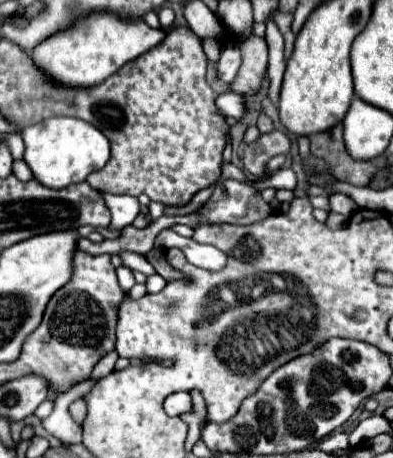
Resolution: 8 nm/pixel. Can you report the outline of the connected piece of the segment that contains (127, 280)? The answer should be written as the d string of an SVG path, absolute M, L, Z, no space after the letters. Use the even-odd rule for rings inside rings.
M119 267L117 269L117 277L119 277L119 283L125 291L129 291L133 285L135 285L135 279L133 279L133 271L127 269L127 267Z

